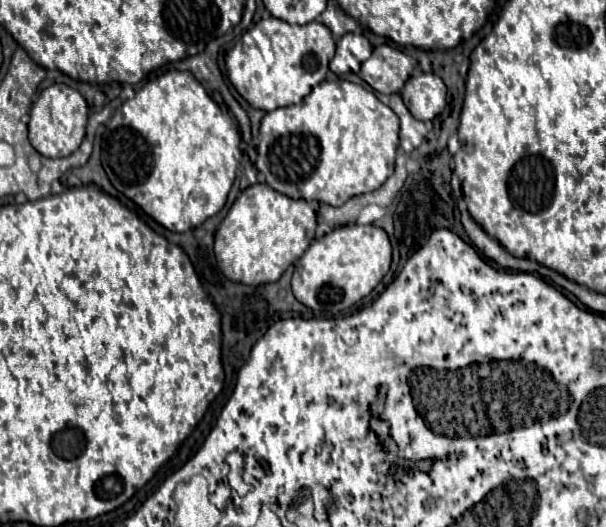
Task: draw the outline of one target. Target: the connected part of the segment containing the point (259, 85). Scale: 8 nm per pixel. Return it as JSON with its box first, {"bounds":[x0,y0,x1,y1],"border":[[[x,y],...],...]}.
{"bounds":[226,18,336,112],"border":[[[268,18],[254,24],[254,28],[250,28],[232,50],[228,50],[226,72],[236,92],[250,106],[270,112],[280,106],[298,104],[308,96],[312,88],[324,80],[334,50],[336,42],[332,32],[322,22],[296,26],[278,18]]]}

